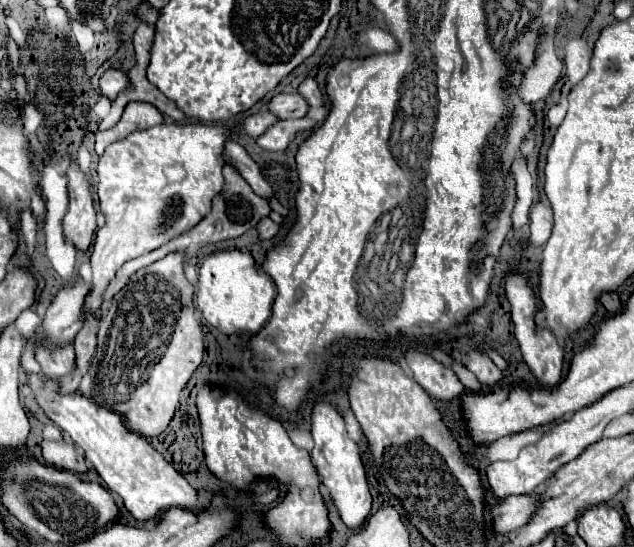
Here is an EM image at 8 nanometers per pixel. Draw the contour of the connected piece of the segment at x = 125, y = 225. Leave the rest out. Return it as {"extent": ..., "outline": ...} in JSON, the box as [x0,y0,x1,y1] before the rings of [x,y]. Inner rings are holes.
{"extent":[84,124,228,322],"outline":[[[160,124],[142,132],[134,132],[128,138],[114,142],[106,148],[106,152],[100,156],[98,162],[98,200],[100,200],[100,212],[106,216],[106,224],[96,230],[96,238],[92,244],[92,278],[90,278],[90,292],[84,302],[84,322],[90,318],[90,314],[98,312],[102,306],[102,296],[110,280],[114,278],[116,270],[142,254],[148,254],[162,244],[174,240],[182,232],[194,228],[200,218],[206,218],[212,210],[214,196],[220,194],[224,186],[222,176],[222,148],[228,140],[228,130],[218,126],[206,126],[206,124]]]}

